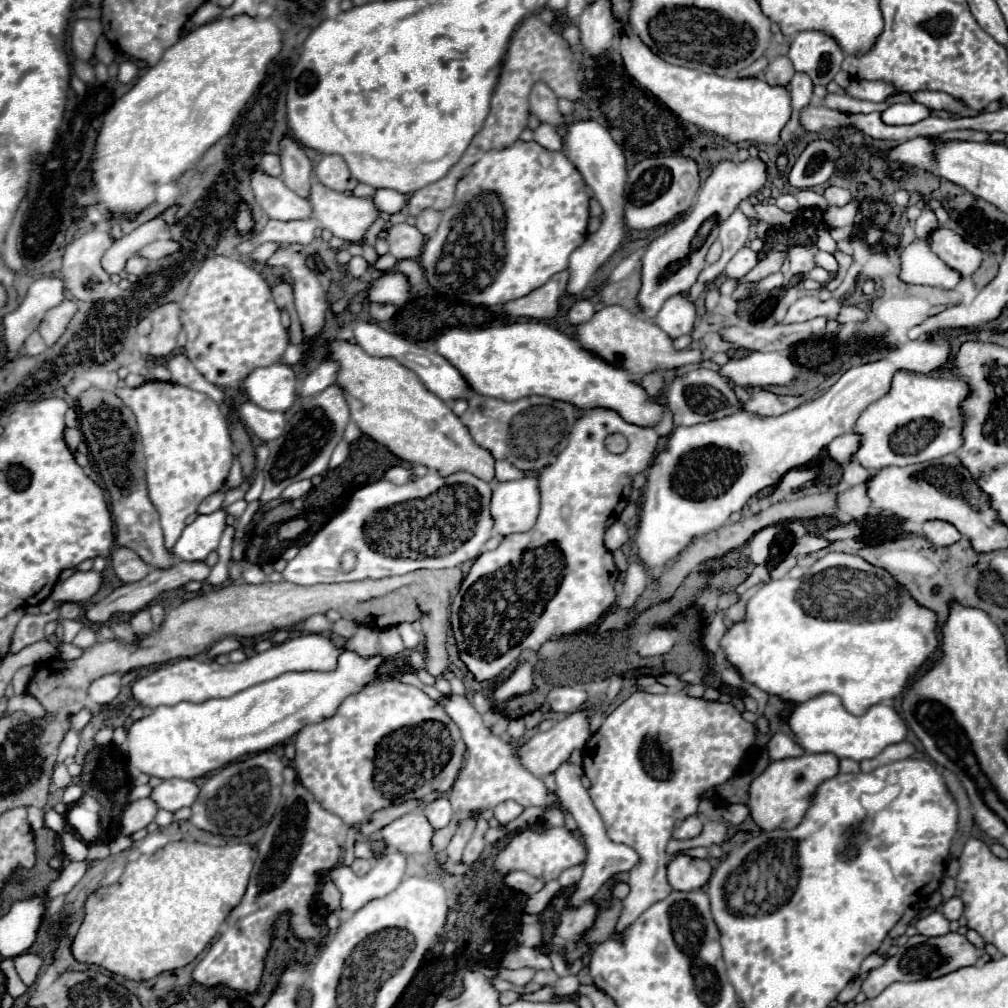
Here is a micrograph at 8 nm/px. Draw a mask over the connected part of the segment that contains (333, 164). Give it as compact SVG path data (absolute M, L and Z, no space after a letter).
M324 155L314 169L318 181L334 191L352 191L358 181L348 173L348 167L340 155Z

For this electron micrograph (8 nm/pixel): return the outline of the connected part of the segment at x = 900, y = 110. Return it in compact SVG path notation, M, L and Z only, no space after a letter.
M894 103L880 113L886 125L914 125L932 115L932 109L922 103Z

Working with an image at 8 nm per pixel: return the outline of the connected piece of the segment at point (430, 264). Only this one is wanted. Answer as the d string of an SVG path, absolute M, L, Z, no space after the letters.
M516 141L508 149L484 153L470 173L460 179L452 207L442 213L438 231L424 245L420 263L428 283L444 295L488 307L528 295L554 273L564 271L570 253L584 243L590 217L588 199L578 169L560 151L548 151L536 141Z

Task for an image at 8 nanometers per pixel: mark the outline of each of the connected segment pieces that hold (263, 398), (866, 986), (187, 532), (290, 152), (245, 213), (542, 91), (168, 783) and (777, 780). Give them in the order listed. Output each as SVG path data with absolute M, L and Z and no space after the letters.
M284 363L254 369L242 387L252 403L268 411L288 411L296 397L294 371Z
M948 933L944 937L924 937L914 935L906 941L906 945L898 947L898 953L888 957L884 965L872 969L862 983L862 993L872 999L880 995L894 981L918 981L926 977L940 977L944 973L952 973L960 967L974 965L978 961L978 949L960 933Z
M216 509L208 515L196 515L192 523L186 525L180 539L172 547L172 553L180 561L206 561L208 553L212 553L226 529L226 511Z
M288 135L280 139L280 161L282 161L282 181L300 197L310 195L312 183L312 163L300 143Z
M240 205L238 207L238 215L236 215L236 227L238 231L244 235L248 229L252 229L252 215L250 215L250 209L248 205Z
M536 83L530 93L530 111L552 127L564 125L564 115L558 111L558 97L544 83Z
M166 779L158 787L154 787L150 799L156 801L160 809L178 811L182 807L190 807L196 801L198 793L200 793L200 789L198 789L198 785L194 781Z
M804 753L802 757L772 761L768 769L762 775L758 775L750 785L748 805L750 805L750 815L754 823L764 831L794 829L802 821L806 809L810 807L814 791L824 781L838 775L840 771L838 763L840 763L838 757L832 753Z

